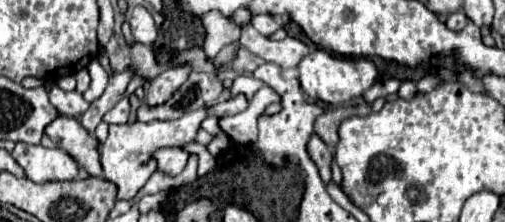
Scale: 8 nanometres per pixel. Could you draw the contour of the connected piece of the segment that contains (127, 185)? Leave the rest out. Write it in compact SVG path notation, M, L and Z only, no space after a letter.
M241 93L233 99L221 101L211 107L199 107L197 111L185 113L179 119L169 119L169 121L153 121L153 123L123 123L123 125L109 125L109 137L101 145L101 165L105 171L105 179L113 181L119 187L117 199L131 199L135 193L147 183L151 173L157 169L157 161L153 159L153 151L161 147L183 147L187 143L193 143L197 137L197 131L201 129L201 121L207 117L227 117L227 115L237 115L243 109L247 109L249 101Z

